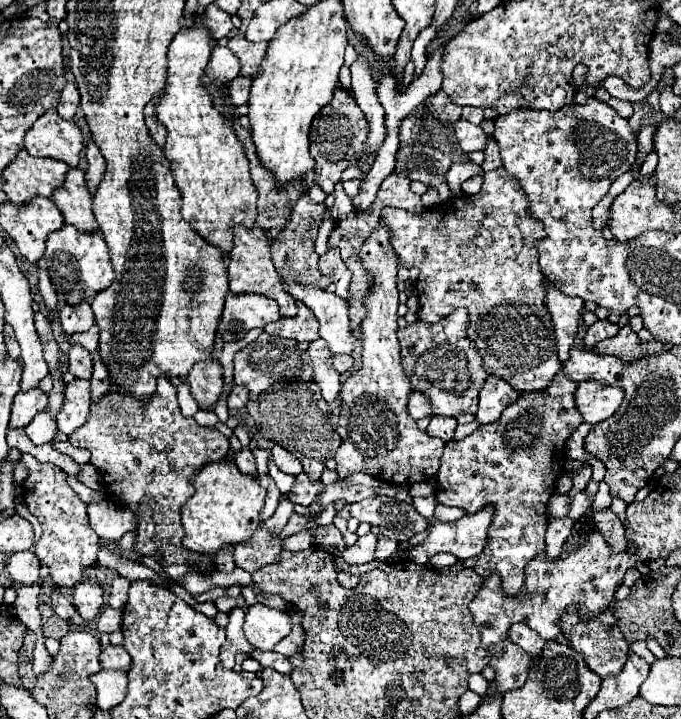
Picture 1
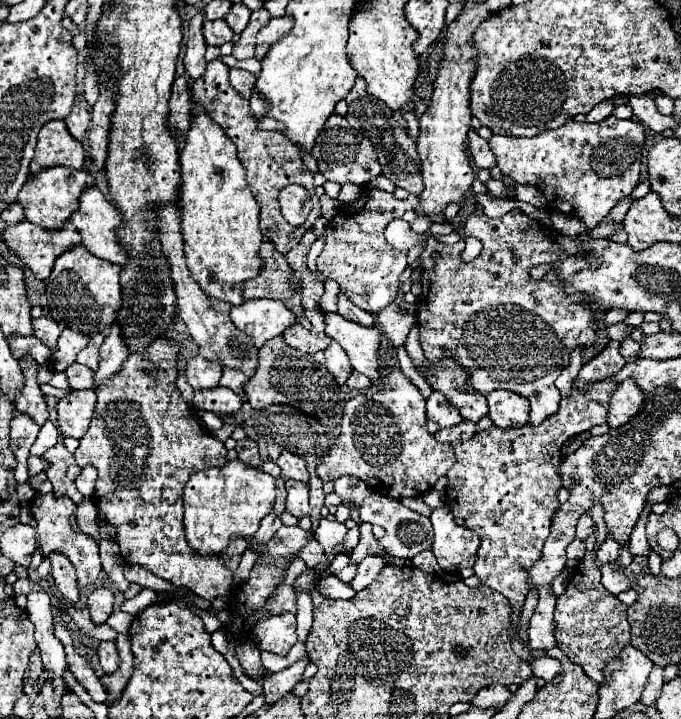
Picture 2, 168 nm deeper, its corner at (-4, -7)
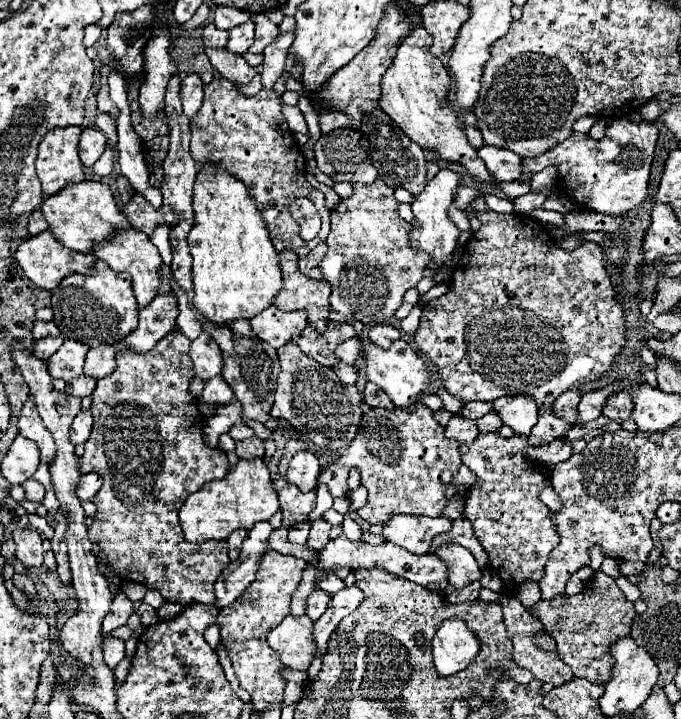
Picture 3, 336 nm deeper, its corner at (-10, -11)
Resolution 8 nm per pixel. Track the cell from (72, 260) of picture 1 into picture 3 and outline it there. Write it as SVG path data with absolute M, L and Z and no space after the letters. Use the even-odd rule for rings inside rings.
M96 261L90 275L66 275L52 291L50 307L54 311L54 323L60 327L64 339L82 341L88 347L118 343L138 327L138 303L132 293L130 275L110 269L104 261Z

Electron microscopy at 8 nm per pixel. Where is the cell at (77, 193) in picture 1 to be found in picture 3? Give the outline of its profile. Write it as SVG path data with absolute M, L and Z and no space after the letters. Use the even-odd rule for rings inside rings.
M134 227L130 229L118 229L108 241L100 243L94 247L94 255L102 261L106 261L114 271L128 271L132 275L132 287L134 287L134 295L138 299L138 305L148 305L160 285L160 265L162 265L162 257L158 253L158 249L152 245L152 241L148 239L146 233L136 231Z

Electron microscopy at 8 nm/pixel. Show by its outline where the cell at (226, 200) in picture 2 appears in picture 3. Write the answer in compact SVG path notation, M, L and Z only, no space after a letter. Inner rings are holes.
M204 163L194 183L194 225L188 233L188 247L194 259L192 281L194 281L194 305L212 323L228 323L232 319L252 319L260 311L272 305L274 295L282 287L282 273L278 267L278 253L268 237L268 227L262 213L256 207L248 187L228 171L222 171L218 163Z

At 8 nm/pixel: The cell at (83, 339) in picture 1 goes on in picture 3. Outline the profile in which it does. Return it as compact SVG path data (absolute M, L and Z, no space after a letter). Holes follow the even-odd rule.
M114 345L92 347L86 355L86 361L84 361L84 375L94 377L94 379L102 379L104 375L110 375L116 365L114 357L116 357Z

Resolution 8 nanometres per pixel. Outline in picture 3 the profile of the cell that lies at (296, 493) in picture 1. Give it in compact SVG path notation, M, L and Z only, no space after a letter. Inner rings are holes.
M286 485L284 489L278 491L278 499L280 499L280 509L284 513L284 521L282 525L286 527L294 527L296 523L302 523L308 519L310 511L316 505L316 493L300 493L296 485Z

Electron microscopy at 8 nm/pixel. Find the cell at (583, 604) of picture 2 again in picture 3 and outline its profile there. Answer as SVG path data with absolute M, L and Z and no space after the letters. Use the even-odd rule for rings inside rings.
M596 571L594 577L586 581L584 589L574 597L564 595L564 599L536 603L536 617L544 623L544 629L556 639L560 659L570 665L576 677L584 677L594 685L604 685L610 679L610 645L620 637L630 637L634 615L634 605L622 595L614 579L602 571Z

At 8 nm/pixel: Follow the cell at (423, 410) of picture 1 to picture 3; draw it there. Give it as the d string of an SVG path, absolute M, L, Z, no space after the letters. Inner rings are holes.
M472 401L472 403L464 403L464 407L458 413L454 413L454 415L462 417L462 419L478 419L478 417L486 415L488 411L492 411L492 403Z

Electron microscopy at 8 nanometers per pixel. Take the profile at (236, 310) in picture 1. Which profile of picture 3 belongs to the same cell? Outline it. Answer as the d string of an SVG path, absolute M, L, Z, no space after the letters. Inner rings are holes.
M268 307L250 319L252 331L274 349L288 343L294 335L300 335L306 323L306 311L280 311L276 307Z

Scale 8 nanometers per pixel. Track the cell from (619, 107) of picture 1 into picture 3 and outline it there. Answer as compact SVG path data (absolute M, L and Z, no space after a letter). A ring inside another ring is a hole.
M654 98L651 99L651 101L648 101L639 109L639 113L645 121L654 122L657 119L657 117L659 117L661 113L664 112L664 110L658 103L659 102L657 102Z

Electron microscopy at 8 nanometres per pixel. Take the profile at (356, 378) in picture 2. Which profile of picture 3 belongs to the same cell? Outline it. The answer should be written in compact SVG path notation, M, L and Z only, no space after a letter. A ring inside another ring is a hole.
M366 383L364 385L364 401L370 405L370 407L386 407L386 409L392 409L394 403L388 399L388 395L376 387L376 383Z

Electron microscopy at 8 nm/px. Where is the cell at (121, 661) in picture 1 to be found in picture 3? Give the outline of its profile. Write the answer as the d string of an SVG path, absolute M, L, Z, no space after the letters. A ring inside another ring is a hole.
M108 637L108 639L104 639L102 649L104 649L104 661L110 669L114 669L124 659L124 641L122 639Z

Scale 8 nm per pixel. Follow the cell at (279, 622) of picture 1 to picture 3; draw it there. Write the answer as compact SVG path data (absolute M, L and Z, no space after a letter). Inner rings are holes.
M288 615L268 635L268 645L280 655L286 667L306 671L312 661L312 619Z

